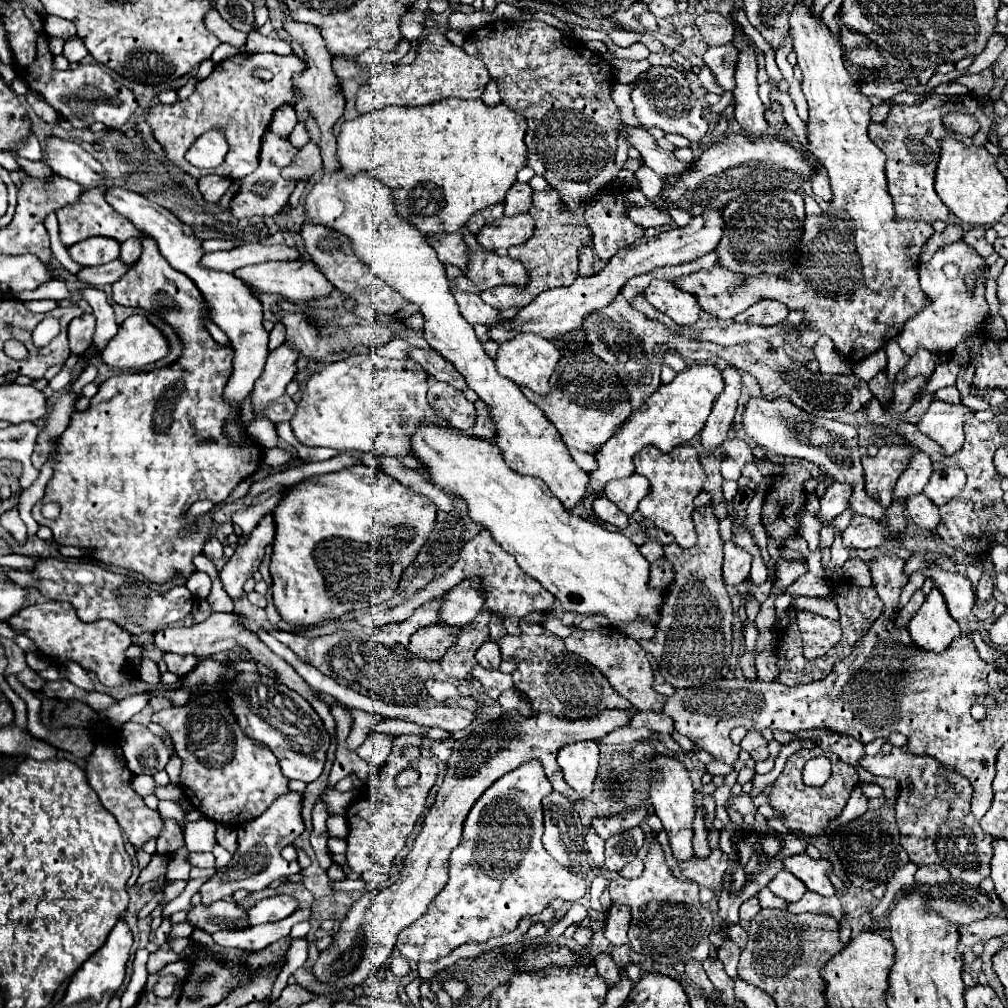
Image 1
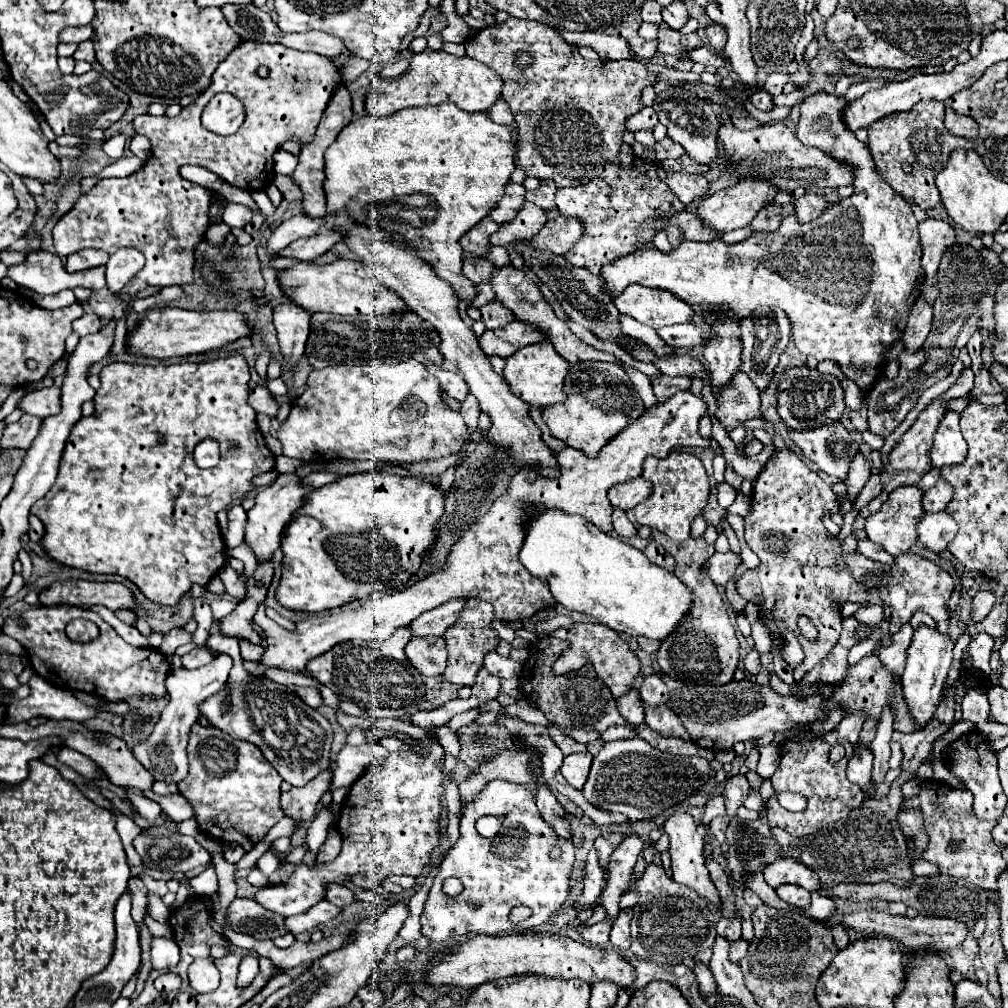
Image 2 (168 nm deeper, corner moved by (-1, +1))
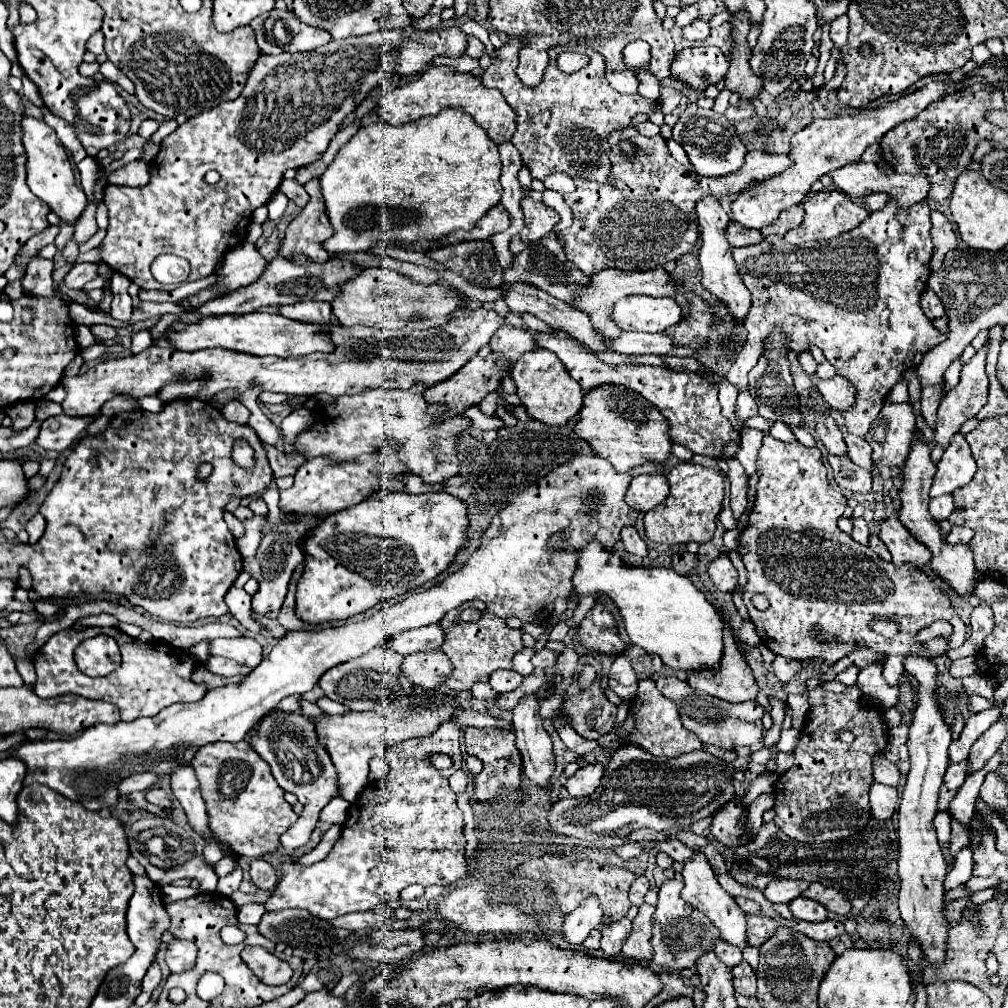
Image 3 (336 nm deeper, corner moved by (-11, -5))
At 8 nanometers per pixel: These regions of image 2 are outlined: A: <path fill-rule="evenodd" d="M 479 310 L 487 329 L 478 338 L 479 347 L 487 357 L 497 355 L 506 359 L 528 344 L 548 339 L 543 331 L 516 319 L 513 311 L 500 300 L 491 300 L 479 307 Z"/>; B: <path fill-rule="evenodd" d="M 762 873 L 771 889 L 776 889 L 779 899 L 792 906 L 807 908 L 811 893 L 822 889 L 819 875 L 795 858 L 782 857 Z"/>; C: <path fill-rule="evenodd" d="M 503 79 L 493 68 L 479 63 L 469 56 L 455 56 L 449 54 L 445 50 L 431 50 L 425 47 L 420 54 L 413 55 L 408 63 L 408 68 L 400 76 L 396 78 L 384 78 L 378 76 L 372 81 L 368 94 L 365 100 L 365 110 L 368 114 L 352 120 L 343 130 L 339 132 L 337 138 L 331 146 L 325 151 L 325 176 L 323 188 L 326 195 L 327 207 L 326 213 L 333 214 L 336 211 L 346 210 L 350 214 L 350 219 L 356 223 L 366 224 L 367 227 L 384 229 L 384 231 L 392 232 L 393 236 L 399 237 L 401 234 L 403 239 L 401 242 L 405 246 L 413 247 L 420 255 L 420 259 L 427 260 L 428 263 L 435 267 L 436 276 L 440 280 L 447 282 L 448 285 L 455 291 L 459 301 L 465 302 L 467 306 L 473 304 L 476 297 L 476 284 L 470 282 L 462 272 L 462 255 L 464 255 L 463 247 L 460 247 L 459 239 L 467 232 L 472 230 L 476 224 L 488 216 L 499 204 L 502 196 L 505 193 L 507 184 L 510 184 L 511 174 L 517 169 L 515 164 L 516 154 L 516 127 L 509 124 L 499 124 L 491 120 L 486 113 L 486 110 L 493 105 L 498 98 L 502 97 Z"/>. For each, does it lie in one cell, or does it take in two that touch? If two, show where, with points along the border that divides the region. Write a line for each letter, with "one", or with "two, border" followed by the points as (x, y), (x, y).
A: two, border (515, 319), (513, 318), (501, 327), (487, 330)
B: two, border (776, 889), (784, 883), (797, 883), (810, 893)
C: two, border (485, 112), (466, 111), (449, 101), (436, 105), (404, 107), (385, 116), (367, 114)

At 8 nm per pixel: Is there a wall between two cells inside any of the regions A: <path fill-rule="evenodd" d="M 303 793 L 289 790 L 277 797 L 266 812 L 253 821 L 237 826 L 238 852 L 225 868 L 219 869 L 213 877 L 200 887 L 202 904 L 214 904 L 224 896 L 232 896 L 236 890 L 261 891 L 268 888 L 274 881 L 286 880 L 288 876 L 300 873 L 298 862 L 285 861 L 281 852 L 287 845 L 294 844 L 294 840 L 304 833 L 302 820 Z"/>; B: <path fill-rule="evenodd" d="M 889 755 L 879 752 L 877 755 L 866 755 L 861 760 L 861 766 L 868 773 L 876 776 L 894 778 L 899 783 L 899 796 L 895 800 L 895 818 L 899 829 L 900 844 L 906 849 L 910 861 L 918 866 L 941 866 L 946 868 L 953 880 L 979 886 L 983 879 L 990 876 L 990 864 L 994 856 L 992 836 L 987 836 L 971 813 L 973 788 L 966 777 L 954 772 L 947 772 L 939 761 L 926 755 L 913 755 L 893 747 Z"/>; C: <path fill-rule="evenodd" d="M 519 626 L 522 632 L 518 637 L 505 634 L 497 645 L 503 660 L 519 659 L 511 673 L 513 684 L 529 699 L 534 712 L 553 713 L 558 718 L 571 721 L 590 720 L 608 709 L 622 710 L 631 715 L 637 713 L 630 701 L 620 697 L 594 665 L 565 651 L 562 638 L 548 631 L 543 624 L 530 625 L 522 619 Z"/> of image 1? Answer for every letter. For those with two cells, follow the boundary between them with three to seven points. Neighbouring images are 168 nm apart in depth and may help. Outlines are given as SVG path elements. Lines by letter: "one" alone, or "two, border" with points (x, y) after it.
A: one
B: one
C: one

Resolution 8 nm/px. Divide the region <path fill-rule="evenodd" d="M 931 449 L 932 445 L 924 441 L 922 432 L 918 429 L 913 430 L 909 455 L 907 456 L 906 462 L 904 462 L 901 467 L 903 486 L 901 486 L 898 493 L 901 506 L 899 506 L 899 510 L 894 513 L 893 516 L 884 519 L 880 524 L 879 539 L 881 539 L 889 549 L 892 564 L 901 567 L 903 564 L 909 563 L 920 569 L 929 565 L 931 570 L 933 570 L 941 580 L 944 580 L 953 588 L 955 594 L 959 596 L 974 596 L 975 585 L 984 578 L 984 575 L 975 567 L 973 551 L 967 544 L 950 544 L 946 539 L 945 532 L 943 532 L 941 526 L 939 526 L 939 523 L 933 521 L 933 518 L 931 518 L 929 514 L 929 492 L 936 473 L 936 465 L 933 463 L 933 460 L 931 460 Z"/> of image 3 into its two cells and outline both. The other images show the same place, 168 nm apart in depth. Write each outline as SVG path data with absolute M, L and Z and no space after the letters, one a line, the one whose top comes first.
M918 429L913 430L909 455L901 467L903 486L901 486L898 493L899 502L901 503L897 511L898 519L918 542L921 542L931 551L931 561L928 564L931 570L941 580L949 584L955 594L959 596L974 596L975 585L984 578L984 575L975 567L973 551L967 544L950 544L939 523L933 521L929 514L929 492L936 473L936 465L931 460L931 449L932 445L924 441L922 432Z
M897 512L884 519L880 524L878 535L889 549L892 564L901 567L903 564L909 563L920 569L930 564L931 551L921 542L918 542L901 524Z

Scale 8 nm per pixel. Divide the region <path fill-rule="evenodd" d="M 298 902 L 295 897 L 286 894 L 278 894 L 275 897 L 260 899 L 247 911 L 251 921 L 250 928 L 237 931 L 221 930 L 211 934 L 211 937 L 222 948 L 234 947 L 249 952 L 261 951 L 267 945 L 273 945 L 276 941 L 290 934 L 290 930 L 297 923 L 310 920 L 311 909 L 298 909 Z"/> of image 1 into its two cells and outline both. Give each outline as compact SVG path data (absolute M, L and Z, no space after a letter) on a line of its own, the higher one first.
M278 894L275 897L266 897L256 902L251 909L247 911L251 926L267 922L278 922L284 919L298 909L298 900L295 897L286 894Z
M297 909L292 915L278 922L267 922L250 926L243 930L221 930L211 934L217 945L224 948L238 948L249 952L261 951L267 945L273 945L283 939L292 930L293 926L301 921L309 921L311 909Z

